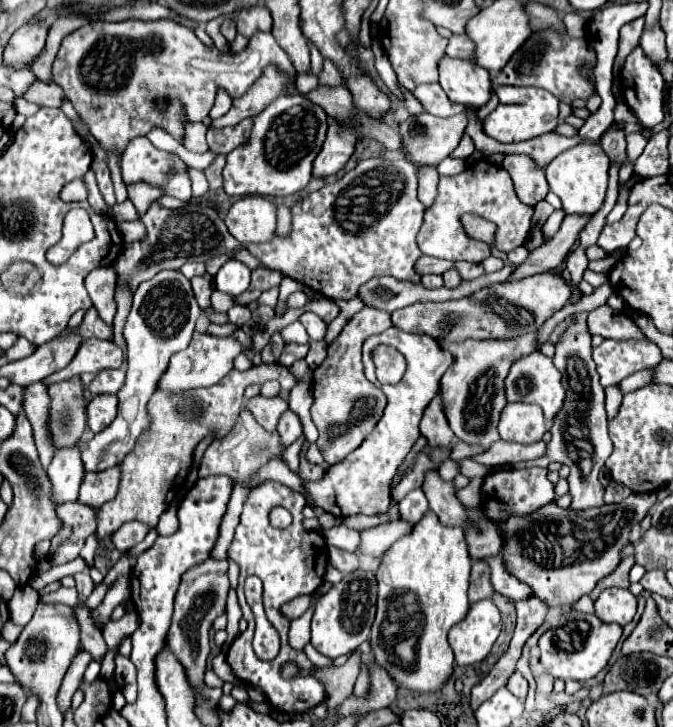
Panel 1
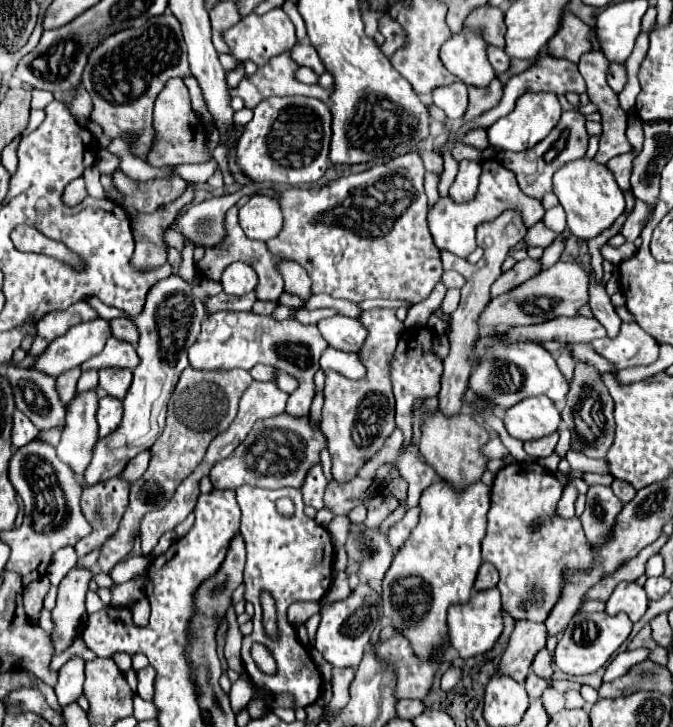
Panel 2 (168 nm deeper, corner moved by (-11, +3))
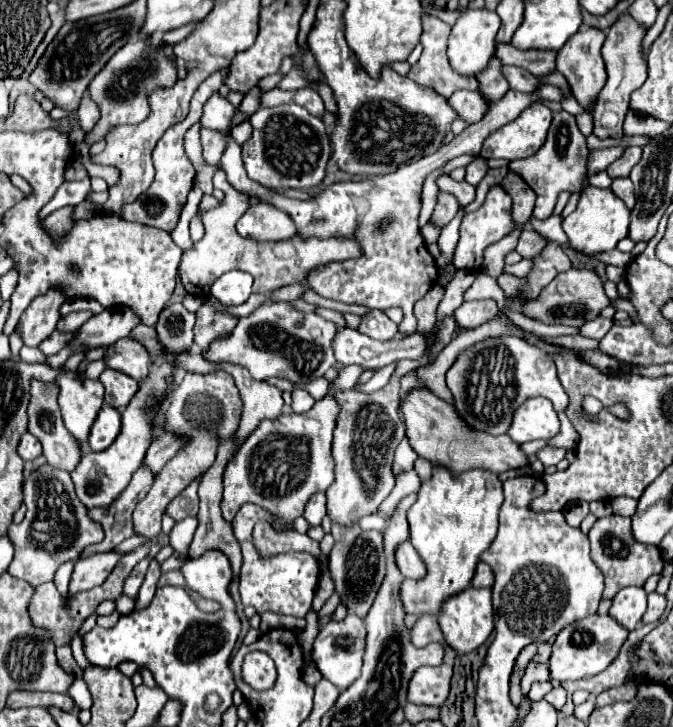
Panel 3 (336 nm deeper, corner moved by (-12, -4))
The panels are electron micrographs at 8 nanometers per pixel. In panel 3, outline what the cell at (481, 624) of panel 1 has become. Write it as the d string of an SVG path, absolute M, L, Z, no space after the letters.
M466 588L464 592L458 592L452 596L452 600L444 602L444 608L440 608L438 624L442 628L442 634L458 654L466 654L476 650L494 630L494 612L492 612L492 600L490 600L490 588Z

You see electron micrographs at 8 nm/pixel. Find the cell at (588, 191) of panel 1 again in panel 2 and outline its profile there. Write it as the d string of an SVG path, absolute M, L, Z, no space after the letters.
M581 157L579 161L569 161L563 165L553 177L553 193L559 197L559 203L567 213L567 229L579 239L591 239L599 235L625 211L625 199L615 175L611 169L607 169L607 165L601 165L589 157Z

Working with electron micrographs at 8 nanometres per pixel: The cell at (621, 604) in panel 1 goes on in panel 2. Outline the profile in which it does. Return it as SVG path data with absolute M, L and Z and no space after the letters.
M619 583L613 595L609 597L605 611L609 615L617 615L623 611L635 623L645 615L647 605L649 605L649 599L643 587L639 587L637 583Z

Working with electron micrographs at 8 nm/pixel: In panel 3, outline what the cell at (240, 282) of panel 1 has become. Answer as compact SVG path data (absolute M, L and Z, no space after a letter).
M232 270L224 276L220 276L212 288L210 294L224 306L236 306L236 304L244 304L250 296L252 290L252 276L248 276L246 272L240 270Z

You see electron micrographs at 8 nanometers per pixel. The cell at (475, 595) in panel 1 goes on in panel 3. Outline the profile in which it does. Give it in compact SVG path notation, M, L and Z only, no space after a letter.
M480 560L478 568L474 572L474 578L472 578L472 586L474 588L490 588L492 584L494 584L494 574L492 574L490 566Z

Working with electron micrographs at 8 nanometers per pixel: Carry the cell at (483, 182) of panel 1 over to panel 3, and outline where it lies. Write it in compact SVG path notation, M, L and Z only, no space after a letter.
M492 186L484 204L476 212L470 212L462 218L460 240L458 240L456 254L454 254L456 270L480 272L482 270L482 260L484 260L484 250L492 244L496 244L498 240L502 240L504 236L508 236L514 228L516 228L516 224L512 220L512 200L510 200L510 196L504 192L504 188Z

